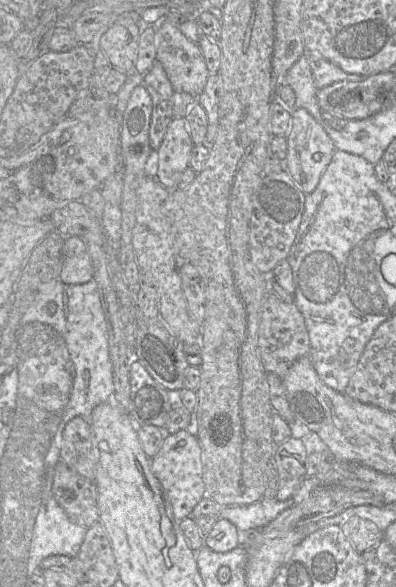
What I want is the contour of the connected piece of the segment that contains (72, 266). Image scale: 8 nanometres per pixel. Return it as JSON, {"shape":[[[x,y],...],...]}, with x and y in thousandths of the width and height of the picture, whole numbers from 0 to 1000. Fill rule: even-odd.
{"shape":[[[167,404],[149,474],[167,484],[210,484],[235,475],[235,450],[207,404]]]}

